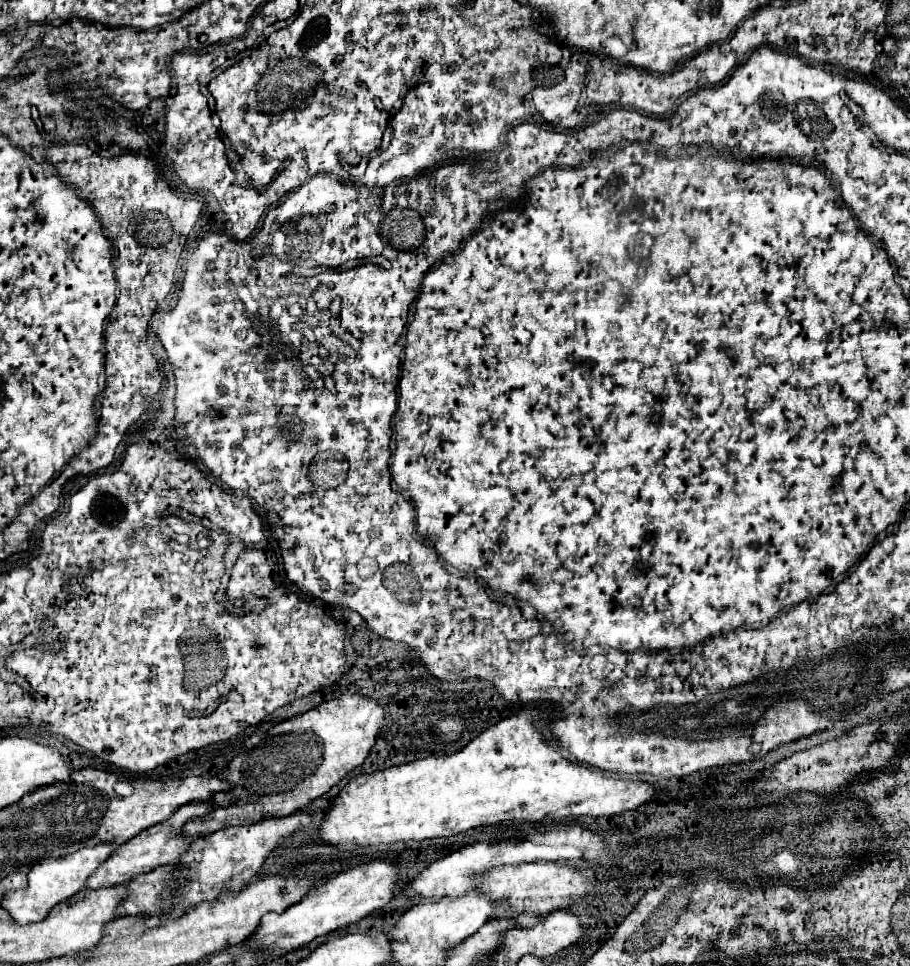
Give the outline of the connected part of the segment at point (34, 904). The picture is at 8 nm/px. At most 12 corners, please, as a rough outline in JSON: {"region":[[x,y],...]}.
{"region":[[115,842],[45,856],[27,888],[1,908],[17,924],[37,922],[77,892],[117,850]]}

